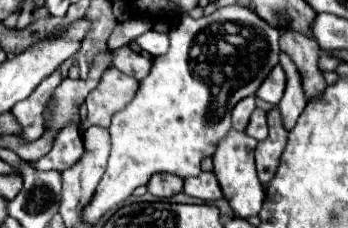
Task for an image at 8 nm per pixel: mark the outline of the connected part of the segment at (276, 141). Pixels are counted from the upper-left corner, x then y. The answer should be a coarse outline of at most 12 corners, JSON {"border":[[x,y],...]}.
{"border":[[278,108],[268,112],[268,138],[254,151],[262,184],[274,178],[280,154],[286,148]]}

